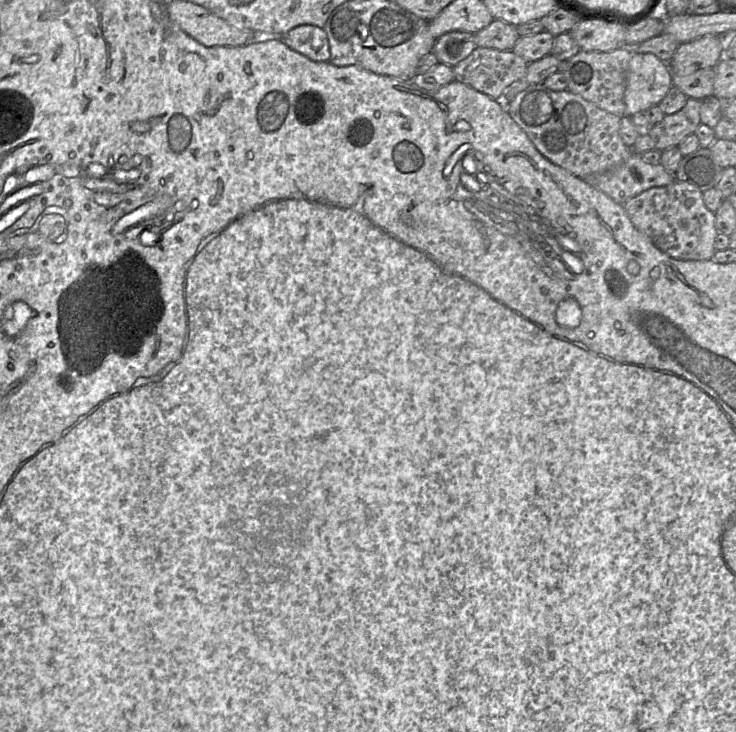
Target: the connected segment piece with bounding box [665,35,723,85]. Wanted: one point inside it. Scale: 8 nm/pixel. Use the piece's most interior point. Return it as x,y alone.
705,52

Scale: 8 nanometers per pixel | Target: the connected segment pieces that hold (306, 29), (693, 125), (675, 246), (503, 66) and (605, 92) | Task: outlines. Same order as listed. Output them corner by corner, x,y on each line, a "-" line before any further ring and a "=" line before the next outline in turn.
300,25
281,37
292,50
317,62
330,59
328,38
323,28
313,25
=
688,98
681,110
665,115
661,122
653,125
648,135
655,142
656,149
664,151
678,147
687,136
695,133
700,124
700,101
=
674,181
663,187
653,187
622,204
633,225
669,256
683,260
710,260
714,256
718,231
715,214
704,204
702,192
=
477,47
453,67
453,72
456,81
502,100
505,89
526,74
528,64
512,50
=
630,47
607,52
580,50
575,56
563,61
562,72
567,80
567,90
618,117
626,116
625,90
628,66
633,53

